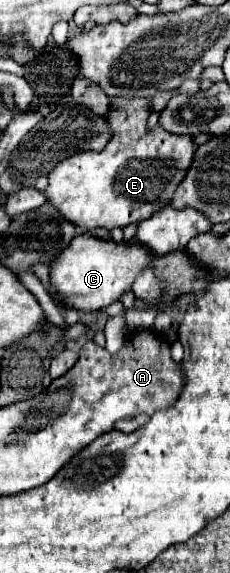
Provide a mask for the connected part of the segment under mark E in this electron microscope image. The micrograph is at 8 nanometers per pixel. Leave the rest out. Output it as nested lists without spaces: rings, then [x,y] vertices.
[[[112,99],[112,103],[116,105],[114,109],[110,109],[108,113],[108,125],[114,131],[114,137],[110,139],[110,143],[106,145],[106,149],[102,153],[96,151],[86,151],[86,153],[78,153],[74,157],[64,159],[62,163],[58,163],[50,175],[48,175],[48,187],[44,191],[46,201],[52,203],[62,215],[64,219],[68,219],[70,223],[76,223],[76,227],[82,233],[88,233],[96,227],[102,229],[116,229],[116,227],[126,227],[126,225],[136,225],[144,219],[148,219],[150,215],[154,215],[156,211],[164,209],[170,201],[170,197],[174,195],[176,187],[180,185],[180,181],[184,179],[196,145],[192,141],[190,135],[174,135],[164,131],[160,125],[156,125],[152,131],[146,131],[146,119],[150,115],[150,109],[146,107],[148,99]]]

